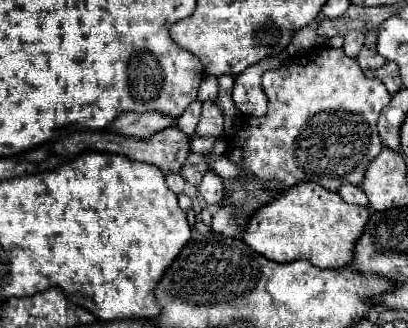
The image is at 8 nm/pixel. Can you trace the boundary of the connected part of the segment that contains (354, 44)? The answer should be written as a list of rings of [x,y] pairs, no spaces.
[[[348,31],[344,35],[344,51],[346,51],[346,55],[358,57],[358,51],[360,51],[360,47],[364,43],[364,37],[366,35],[362,31]]]

